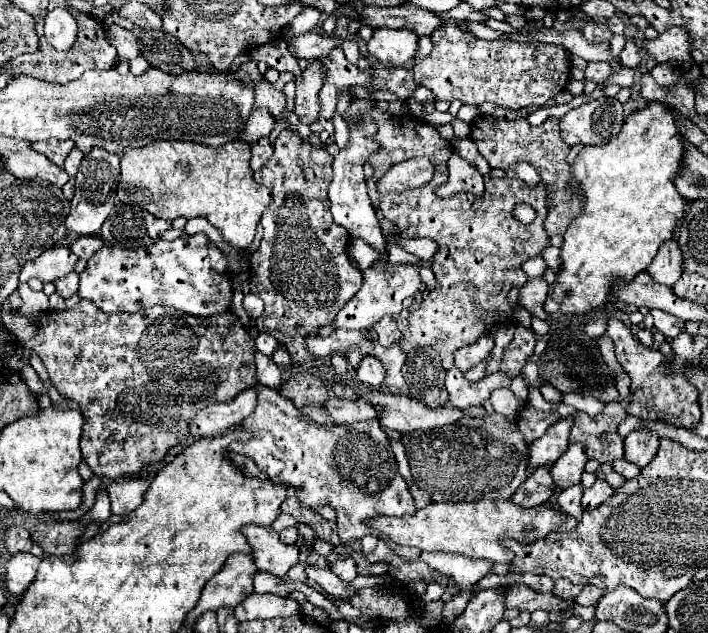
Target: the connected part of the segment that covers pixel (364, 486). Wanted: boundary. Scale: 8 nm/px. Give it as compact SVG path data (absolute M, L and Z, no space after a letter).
M254 384L254 390L258 394L256 408L240 424L244 432L252 432L252 439L245 443L231 442L227 452L252 458L272 482L294 486L304 506L332 506L338 512L338 536L342 542L364 538L366 534L378 536L378 532L366 528L362 518L380 514L404 516L416 512L414 498L408 492L406 480L398 474L398 464L390 440L380 428L380 420L326 428L314 424L308 416L302 416L278 390L262 384Z

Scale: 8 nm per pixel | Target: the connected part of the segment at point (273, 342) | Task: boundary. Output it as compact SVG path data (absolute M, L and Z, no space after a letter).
M258 334L258 338L256 338L256 350L266 356L272 356L278 350L278 346L280 346L280 342L270 334Z

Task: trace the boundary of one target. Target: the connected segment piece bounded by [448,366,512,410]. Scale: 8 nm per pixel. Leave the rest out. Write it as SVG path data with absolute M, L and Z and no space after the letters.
M452 366L448 372L448 394L450 394L450 402L460 408L466 410L468 406L482 406L488 398L490 392L494 388L506 388L510 386L510 378L504 372L496 372L496 374L488 374L484 380L476 382L468 382L462 372Z

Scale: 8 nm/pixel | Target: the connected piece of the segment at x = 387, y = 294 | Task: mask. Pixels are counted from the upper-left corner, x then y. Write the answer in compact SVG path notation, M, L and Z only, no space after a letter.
M384 264L384 268L368 268L364 272L364 282L362 288L354 298L348 300L348 304L338 312L334 326L336 328L368 328L382 320L384 316L396 318L402 312L402 302L404 298L416 294L422 286L418 264Z

